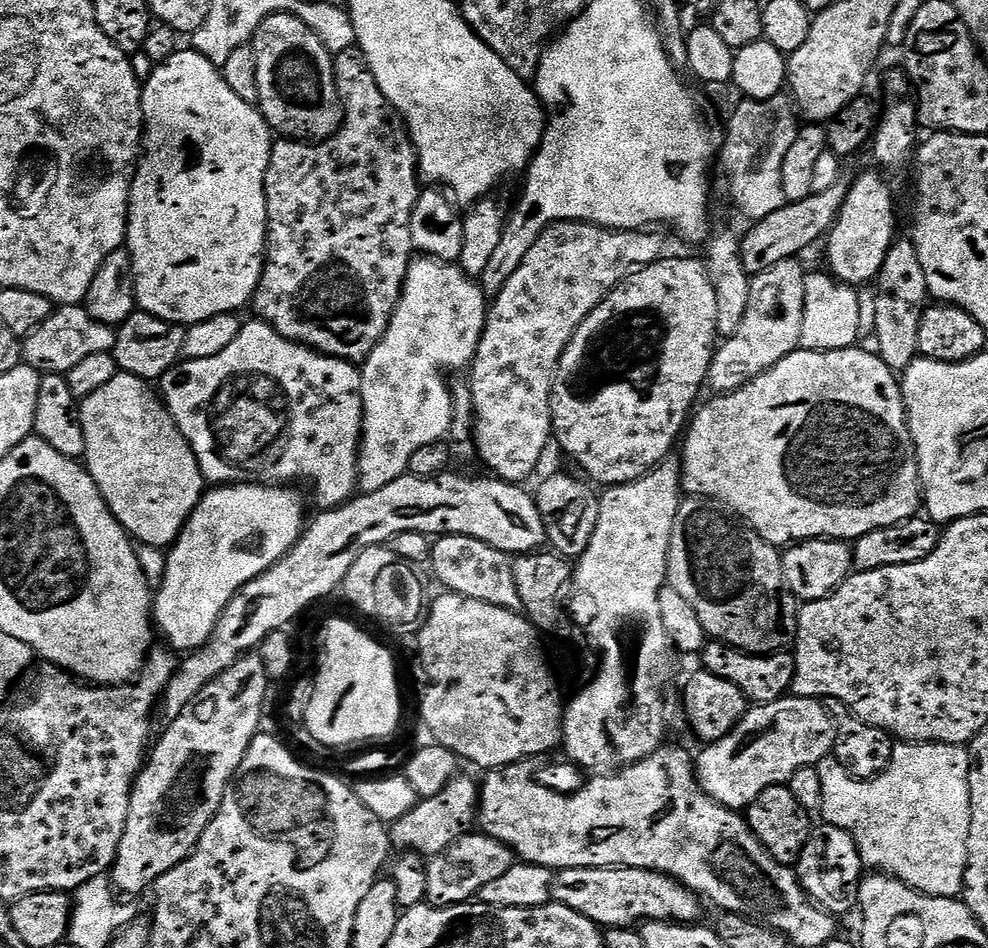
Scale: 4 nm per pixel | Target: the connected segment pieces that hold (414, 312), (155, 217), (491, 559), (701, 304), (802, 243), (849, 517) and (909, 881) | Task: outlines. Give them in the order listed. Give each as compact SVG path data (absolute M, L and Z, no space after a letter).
M416 258L408 266L408 273L404 279L404 293L400 296L398 306L392 315L392 321L388 324L388 329L383 338L374 346L374 350L363 361L360 377L362 378L362 400L364 402L364 434L360 437L360 482L358 485L361 493L382 490L382 486L390 486L399 476L405 475L410 466L410 458L414 458L414 453L422 450L422 446L439 444L449 435L452 418L452 394L449 388L449 381L445 378L444 372L456 374L459 368L467 369L476 359L476 350L480 345L480 340L484 337L484 323L488 320L489 301L486 293L473 277L467 276L463 270L455 263L431 258Z
M177 50L169 60L155 65L152 76L142 84L142 107L144 109L144 126L142 129L142 155L138 161L138 167L135 169L132 178L132 197L128 199L128 234L126 237L126 247L128 253L132 256L132 272L136 276L136 303L139 311L149 312L154 318L162 318L171 324L179 324L181 326L191 326L209 320L215 316L227 316L229 314L239 313L243 304L247 305L252 297L256 295L256 287L260 284L260 279L264 273L264 261L266 259L266 249L268 247L268 211L266 210L266 190L264 183L266 182L266 170L270 166L270 154L272 153L272 145L274 143L274 133L268 127L268 123L264 120L264 115L260 113L259 107L254 104L242 102L242 98L238 98L238 94L234 94L234 90L230 90L230 86L226 86L224 81L224 73L217 65L211 64L202 53L195 50Z
M450 535L439 537L432 545L431 568L441 589L457 592L459 596L474 598L478 602L490 602L490 606L502 606L511 612L520 612L522 609L518 586L514 586L514 570L509 553L499 552L478 538Z
M661 258L644 268L637 268L630 273L616 289L578 326L578 330L570 338L566 350L560 359L556 371L556 380L552 383L552 434L561 444L561 450L569 461L573 460L589 481L597 485L611 486L629 484L645 476L648 471L663 460L669 459L672 447L677 447L694 409L696 399L700 396L700 387L705 387L712 355L718 347L716 323L718 322L718 298L714 298L714 286L708 277L708 266L700 260L668 260Z
M841 178L825 192L813 192L810 198L802 198L797 204L785 203L774 214L766 214L766 218L755 221L748 233L743 233L740 242L742 266L747 270L749 277L757 276L759 272L770 270L778 262L795 260L807 250L811 244L825 239L832 230L832 225L840 216L842 206L846 202L850 184L847 179Z
M861 346L834 349L829 352L791 352L770 371L754 378L736 392L717 395L704 409L691 417L682 440L682 488L689 497L704 497L727 506L743 523L755 530L768 544L791 546L801 540L842 540L854 542L870 530L900 524L917 515L922 508L922 489L916 448L908 429L908 416L904 413L904 396L900 393L897 373L891 372L882 358L872 350L867 352Z
M897 743L892 749L892 757L886 770L882 770L882 774L878 774L873 780L855 780L834 758L823 760L816 765L816 769L819 777L822 778L822 806L819 815L822 817L823 823L838 826L838 830L846 830L846 834L850 834L850 838L854 838L860 851L860 861L864 863L865 869L875 870L885 876L894 876L897 880L901 880L907 888L915 888L916 891L923 892L926 896L959 897L966 870L966 834L970 830L970 782L968 781L970 762L968 761L967 747L958 744Z

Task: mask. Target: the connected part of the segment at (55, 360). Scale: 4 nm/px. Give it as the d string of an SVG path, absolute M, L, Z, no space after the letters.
M57 307L38 330L23 337L24 363L36 369L41 374L66 374L78 366L90 354L111 352L116 341L116 328L111 324L98 322L88 312L87 307L60 308Z

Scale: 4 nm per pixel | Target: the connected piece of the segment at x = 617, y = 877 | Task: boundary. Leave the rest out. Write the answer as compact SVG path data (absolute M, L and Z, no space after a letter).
M562 868L554 880L555 903L570 906L578 914L590 918L601 929L631 928L643 925L650 920L660 920L664 924L683 924L692 926L703 914L705 905L701 897L672 876L661 872L651 872L645 868Z

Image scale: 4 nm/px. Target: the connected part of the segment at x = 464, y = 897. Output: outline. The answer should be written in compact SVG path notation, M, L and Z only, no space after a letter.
M483 834L463 836L454 846L427 861L426 900L437 908L449 908L455 904L475 901L488 882L495 882L517 863L518 857L505 844Z

